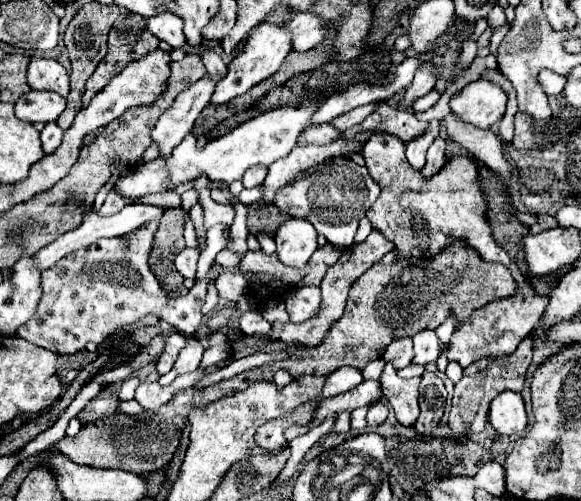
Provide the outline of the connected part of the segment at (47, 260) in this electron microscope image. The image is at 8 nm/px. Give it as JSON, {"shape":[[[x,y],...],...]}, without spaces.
{"shape":[[[131,204],[131,206],[125,206],[121,212],[113,214],[113,216],[99,216],[97,212],[87,212],[85,218],[83,218],[83,224],[75,230],[69,230],[67,234],[59,236],[55,242],[47,244],[45,248],[41,248],[39,252],[33,254],[33,264],[39,268],[39,270],[47,270],[51,268],[57,260],[61,260],[63,256],[75,252],[75,250],[81,250],[81,248],[87,248],[91,246],[93,242],[97,242],[99,238],[115,238],[115,236],[123,236],[127,232],[133,232],[135,228],[139,228],[139,224],[147,224],[147,220],[159,220],[163,214],[163,208],[157,208],[157,206],[145,206],[145,204]]]}

